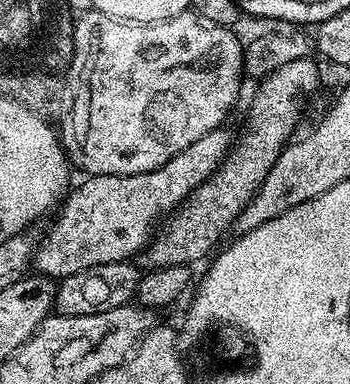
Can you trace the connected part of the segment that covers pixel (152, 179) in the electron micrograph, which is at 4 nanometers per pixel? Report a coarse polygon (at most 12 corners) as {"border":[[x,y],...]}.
{"border":[[214,128],[164,166],[91,175],[61,201],[35,273],[129,261],[232,147]]}

